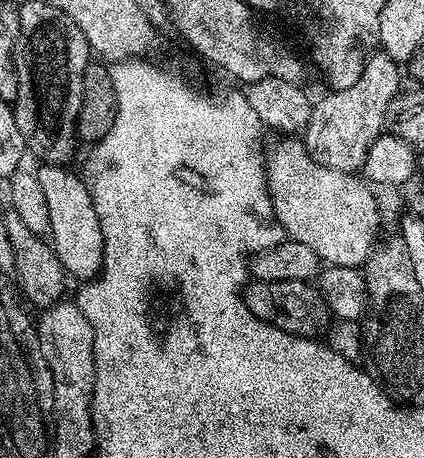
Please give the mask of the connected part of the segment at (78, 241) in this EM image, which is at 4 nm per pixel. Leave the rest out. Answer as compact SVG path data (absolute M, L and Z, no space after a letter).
M48 163L37 168L40 190L48 201L49 238L60 265L71 280L89 281L102 270L104 261L104 237L100 233L100 217L96 205L77 170L57 163Z

